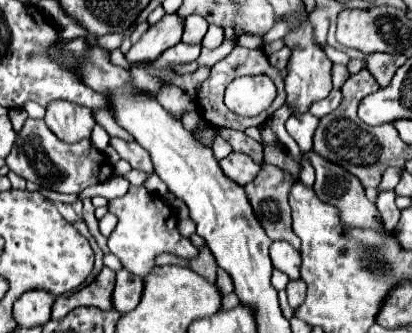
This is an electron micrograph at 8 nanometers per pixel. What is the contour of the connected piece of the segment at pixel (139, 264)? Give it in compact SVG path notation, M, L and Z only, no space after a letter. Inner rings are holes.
M130 187L124 197L110 201L108 207L110 213L118 217L118 225L108 237L108 247L130 273L144 279L156 267L156 255L160 253L170 253L182 259L194 259L198 255L198 249L190 243L190 239L178 233L176 215L172 213L172 207L162 201L160 195L148 193L144 187Z

